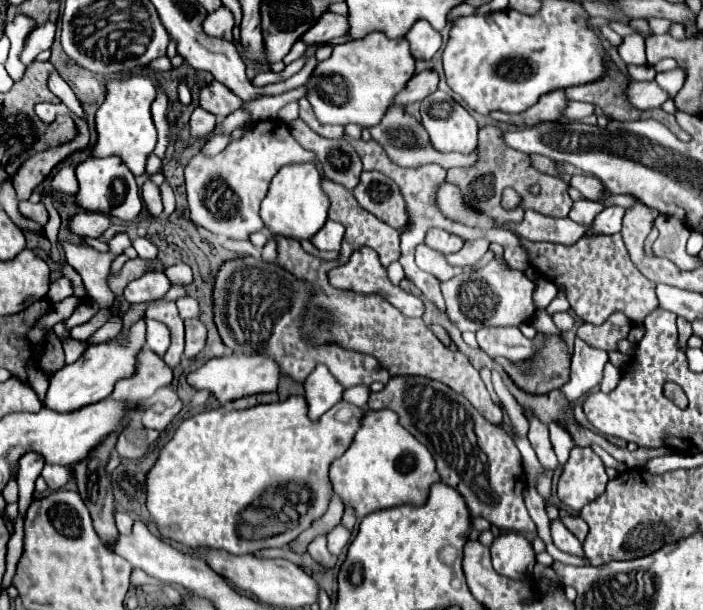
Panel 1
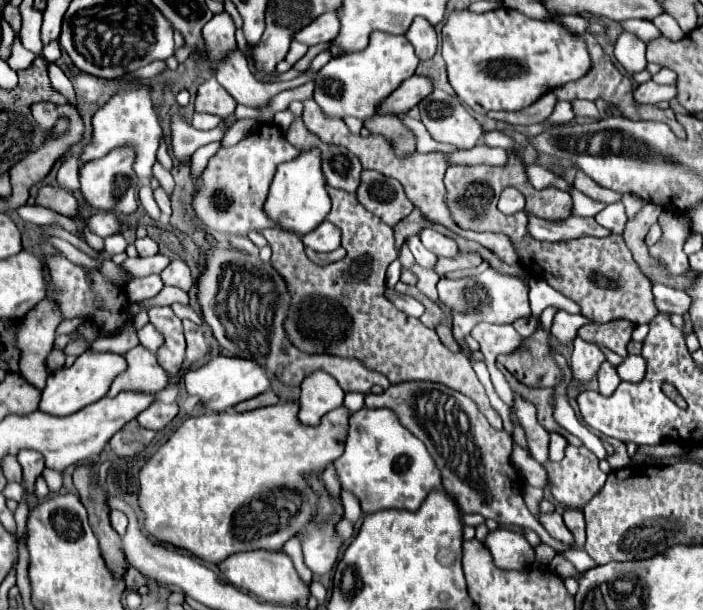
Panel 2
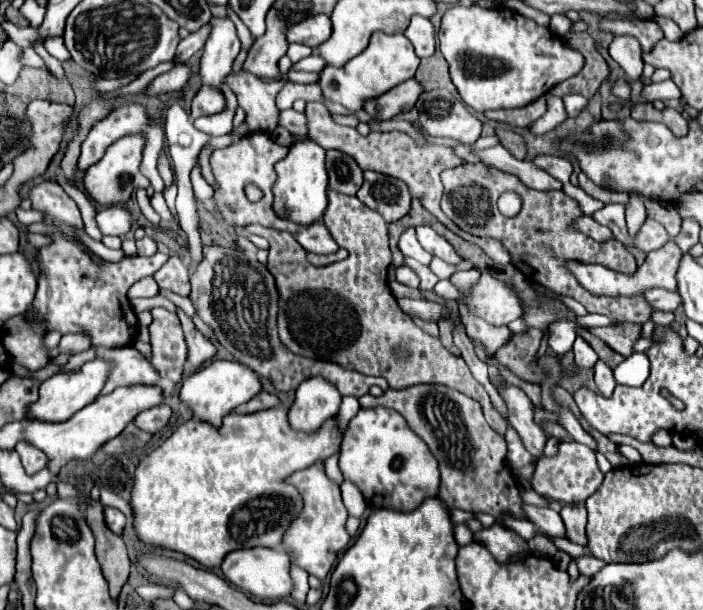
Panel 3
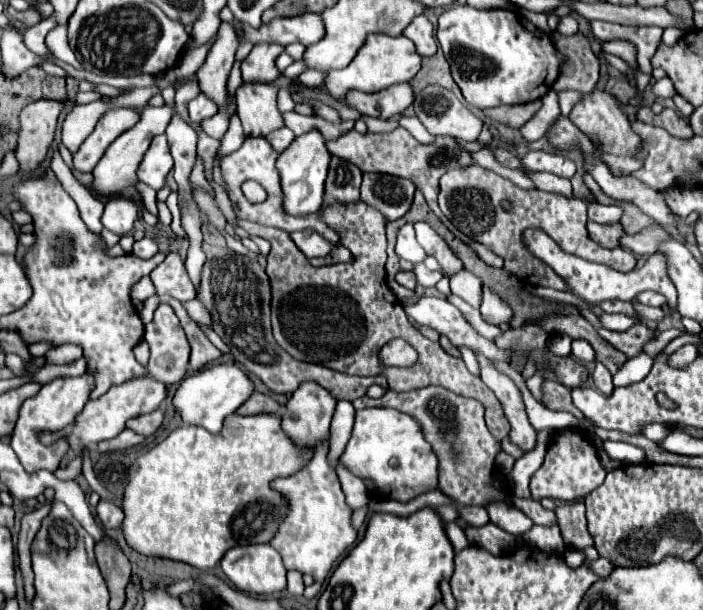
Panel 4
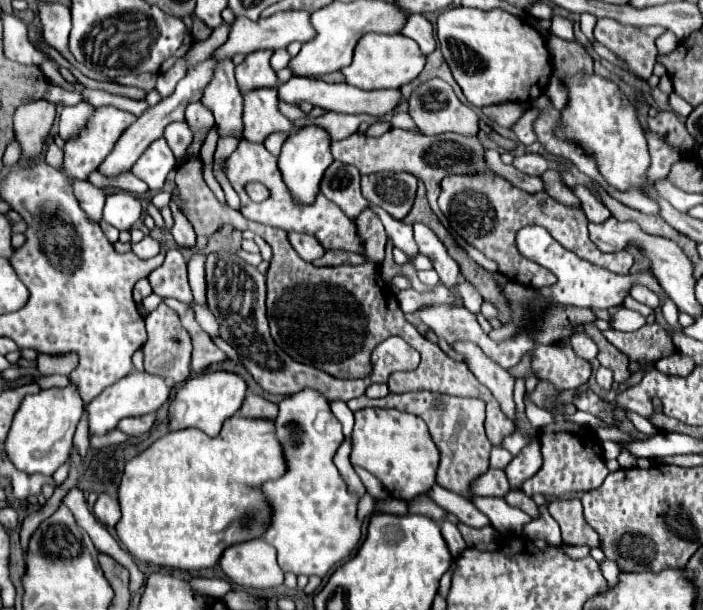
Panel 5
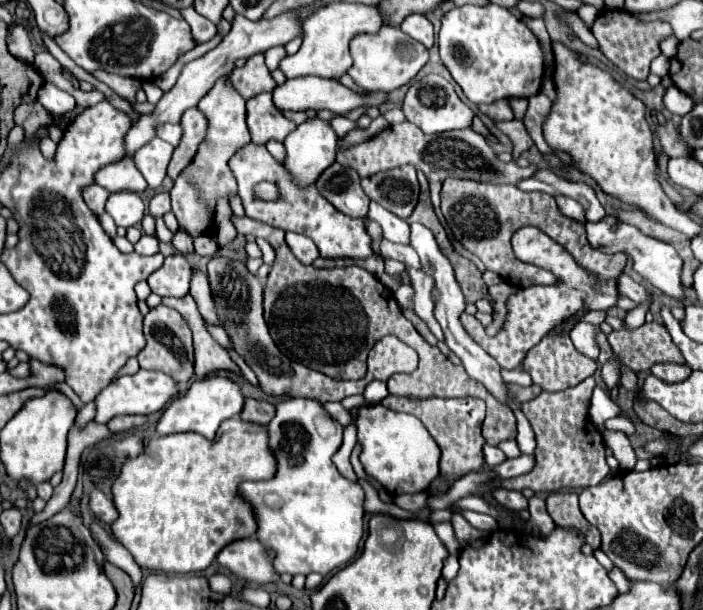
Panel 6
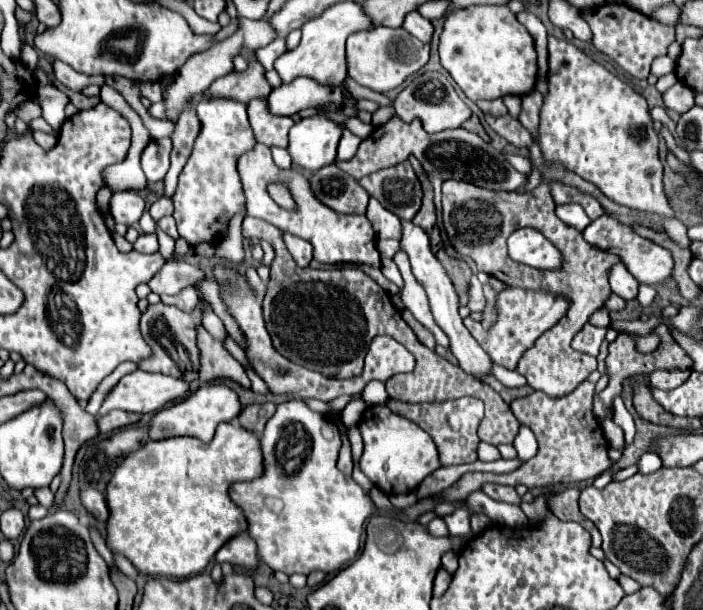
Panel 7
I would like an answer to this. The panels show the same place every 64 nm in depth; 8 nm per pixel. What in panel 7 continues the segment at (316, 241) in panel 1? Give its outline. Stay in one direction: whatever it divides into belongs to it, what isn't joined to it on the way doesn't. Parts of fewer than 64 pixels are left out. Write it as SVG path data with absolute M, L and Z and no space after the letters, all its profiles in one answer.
M284 234L284 244L286 244L288 252L292 254L292 258L294 258L294 262L298 266L308 266L310 264L310 260L312 260L312 246L306 240L296 238L292 234Z

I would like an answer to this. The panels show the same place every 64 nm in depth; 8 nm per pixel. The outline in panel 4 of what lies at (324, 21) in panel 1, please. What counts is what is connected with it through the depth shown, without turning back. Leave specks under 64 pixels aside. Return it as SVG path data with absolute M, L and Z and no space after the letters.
M304 14L304 16L290 16L290 18L274 18L270 22L262 22L260 28L248 28L248 24L242 22L242 32L238 34L238 40L246 40L256 44L268 44L276 42L280 46L288 46L294 40L304 40L300 44L310 46L318 42L324 36L324 26L320 16L316 14Z

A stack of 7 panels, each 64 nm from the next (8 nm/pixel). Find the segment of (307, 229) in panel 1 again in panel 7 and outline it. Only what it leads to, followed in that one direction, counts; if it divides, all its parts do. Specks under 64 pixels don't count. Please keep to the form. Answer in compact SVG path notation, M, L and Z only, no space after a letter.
M314 114L310 118L302 118L290 128L288 152L292 162L308 170L318 170L334 162L340 138L342 126L338 122L324 114Z

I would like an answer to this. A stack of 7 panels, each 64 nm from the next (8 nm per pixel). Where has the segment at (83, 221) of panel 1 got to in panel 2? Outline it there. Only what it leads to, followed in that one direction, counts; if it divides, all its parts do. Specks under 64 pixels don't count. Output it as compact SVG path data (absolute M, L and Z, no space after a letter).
M96 212L84 220L84 226L88 226L98 236L106 238L106 236L118 234L118 230L122 226L122 218L116 216L116 212Z

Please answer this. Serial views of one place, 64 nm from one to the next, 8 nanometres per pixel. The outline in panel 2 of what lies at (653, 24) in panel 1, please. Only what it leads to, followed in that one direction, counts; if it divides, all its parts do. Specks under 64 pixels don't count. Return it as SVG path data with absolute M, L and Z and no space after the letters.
M660 14L660 16L656 16L652 22L654 22L656 28L658 28L666 38L670 38L670 40L678 40L678 38L684 36L684 32L680 30L678 22L676 22L672 16L668 16L668 14Z

